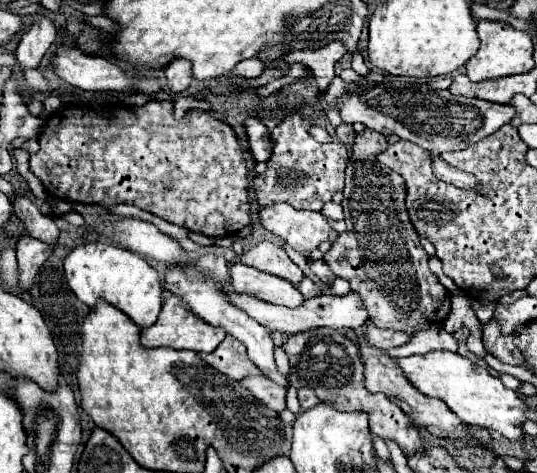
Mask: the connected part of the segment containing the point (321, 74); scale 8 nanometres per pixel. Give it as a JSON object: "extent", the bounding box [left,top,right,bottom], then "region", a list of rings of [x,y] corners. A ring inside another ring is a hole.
{"extent":[286,42,348,92],"region":[[[332,42],[330,46],[324,46],[320,50],[295,50],[286,55],[289,64],[302,63],[310,68],[310,72],[316,78],[316,84],[320,92],[328,88],[328,84],[334,80],[334,64],[348,52],[342,42]]]}

